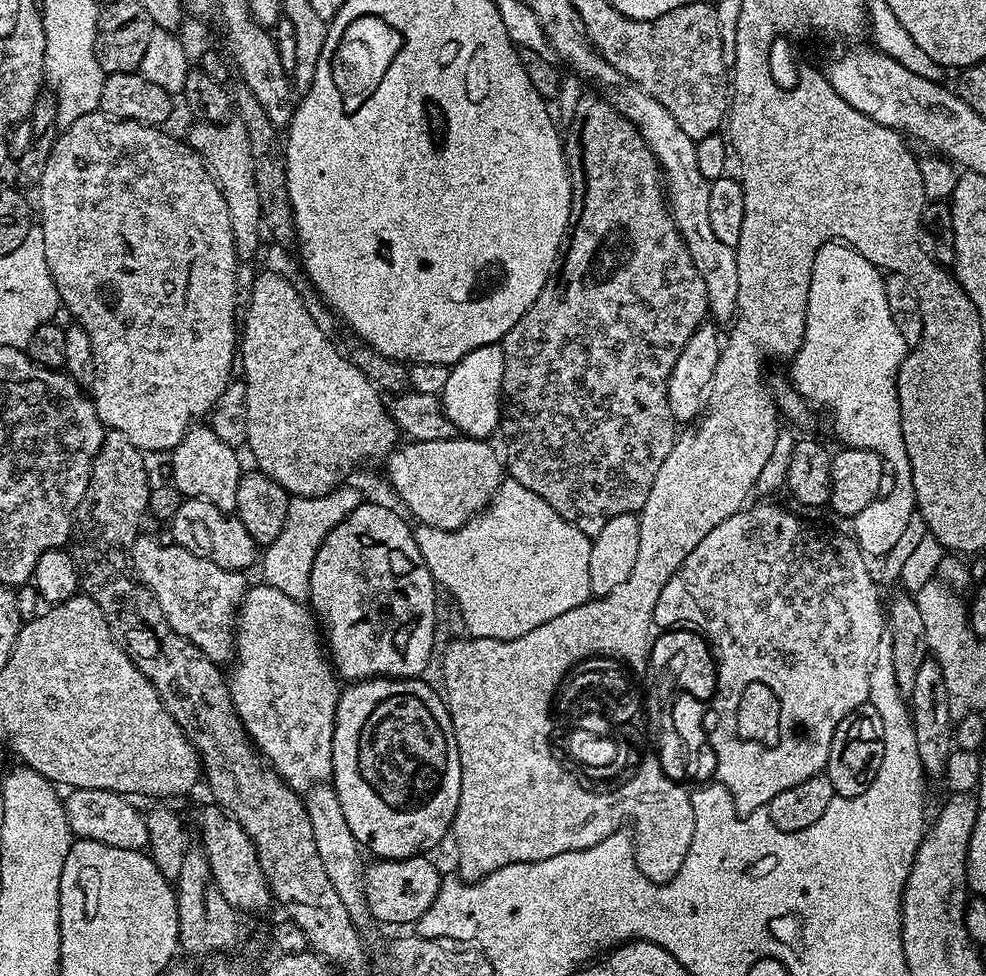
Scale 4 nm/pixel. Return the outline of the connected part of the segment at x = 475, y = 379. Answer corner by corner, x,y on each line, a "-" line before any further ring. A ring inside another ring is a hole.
487,344
478,346
478,350
470,350
456,364
448,369
448,377
444,391
438,396
440,404
443,405
445,415
455,428
457,433
465,437
482,440
491,437
491,432
495,433
500,426
502,415
502,374
504,373
504,349
500,344

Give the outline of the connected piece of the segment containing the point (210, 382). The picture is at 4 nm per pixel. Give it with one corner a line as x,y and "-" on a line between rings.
101,110
90,114
82,114
82,118
78,118
78,122
74,122
69,128
63,129
52,141
50,158
46,158
46,170
42,170
42,178
38,185
38,191
40,191
38,227
42,230
42,238
46,242
46,266
50,266
52,281
60,295
63,311
68,311
72,315
71,319
80,324
82,330
86,330
86,334
90,334
90,346
96,363
96,381
90,386
90,395
93,404
96,406
96,417
102,421
105,429
126,434
126,438
130,438
130,442
134,442
134,446
145,454
151,454
151,452
171,453
172,449
178,446
178,442
182,442
182,438
188,433
188,429
197,422
203,421
200,420
203,416
205,419
211,413
212,408
218,402
218,398
222,398
222,394
228,389
228,385
233,379
232,364
234,368
238,360
238,312
236,316
236,264
238,265
238,257
234,234
230,226
230,210
226,210
226,198
197,152
183,139
175,140
170,133
163,131
166,130
160,126
152,127
148,124
140,124
138,121
118,120
107,116

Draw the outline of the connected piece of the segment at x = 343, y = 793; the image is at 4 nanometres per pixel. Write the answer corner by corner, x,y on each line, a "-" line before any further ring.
383,674
375,677
371,680
358,680
349,683
347,687
341,691
340,700
336,703
336,721
334,722
334,740
332,742
332,775
330,777
330,783
333,788
336,789
338,794
338,802
342,806
342,814
346,814
346,826
350,826
350,834
354,834
354,838
360,843
361,849
373,852
373,857
381,860
405,860
411,856
419,856
427,853
427,848
432,848
440,839
449,835
452,819
456,813
456,807
458,806
458,798
460,797
460,787
462,786
462,766
460,765
460,759
458,758
458,746
456,745
456,731
452,729
452,719
448,713
448,706
444,703
443,695
439,691
436,692
427,684
427,679
424,678
393,678
391,675

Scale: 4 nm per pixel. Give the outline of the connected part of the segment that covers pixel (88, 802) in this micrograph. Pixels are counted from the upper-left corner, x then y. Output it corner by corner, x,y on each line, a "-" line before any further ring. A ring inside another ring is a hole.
74,788
63,797
66,822
73,837
118,846
122,850
144,850
148,846
145,813
135,808
129,797
110,790

